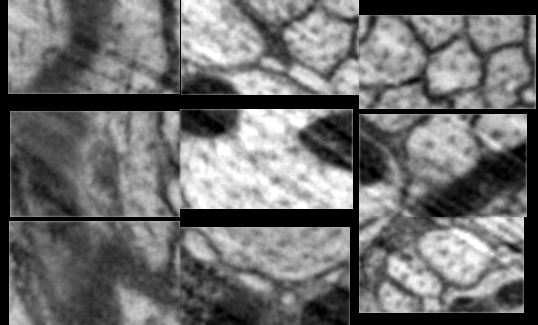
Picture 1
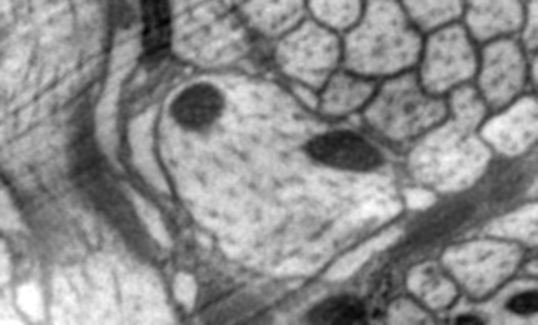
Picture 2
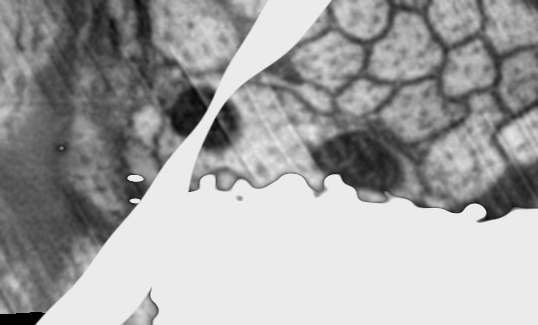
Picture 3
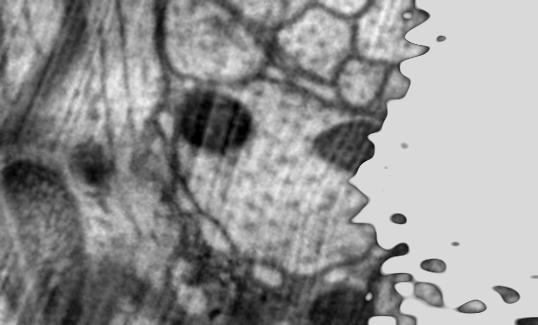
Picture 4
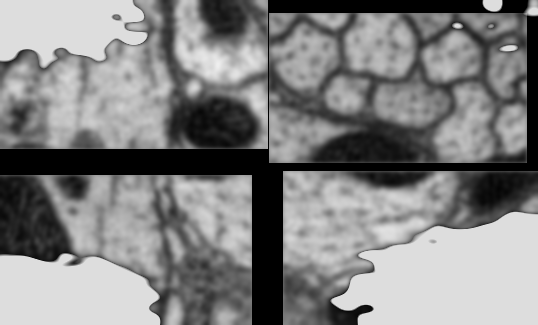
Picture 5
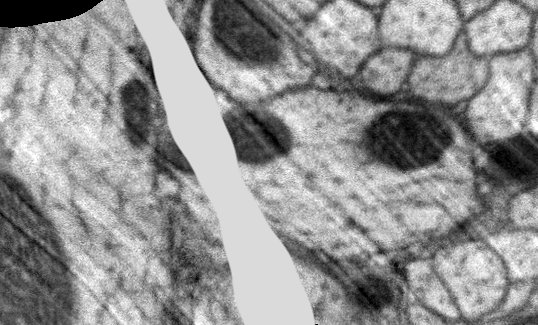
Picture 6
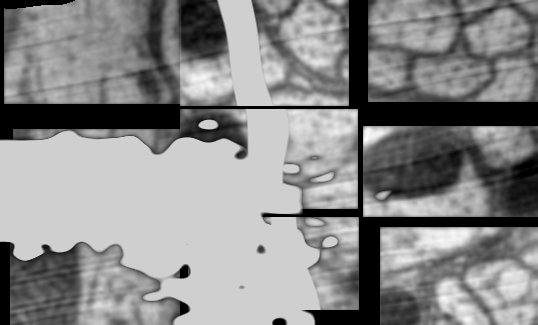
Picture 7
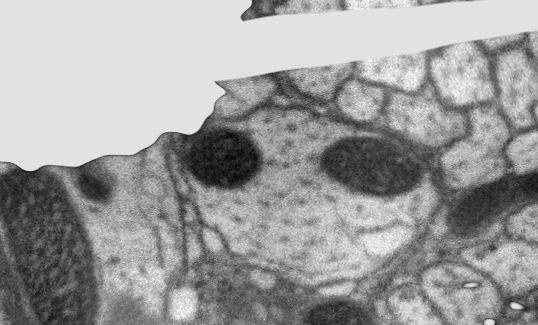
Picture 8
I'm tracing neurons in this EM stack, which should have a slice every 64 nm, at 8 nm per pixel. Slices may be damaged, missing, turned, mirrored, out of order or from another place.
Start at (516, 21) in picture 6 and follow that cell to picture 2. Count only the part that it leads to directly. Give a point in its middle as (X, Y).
(449, 59)

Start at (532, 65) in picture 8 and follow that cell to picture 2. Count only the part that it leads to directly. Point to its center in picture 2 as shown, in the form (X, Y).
(503, 73)

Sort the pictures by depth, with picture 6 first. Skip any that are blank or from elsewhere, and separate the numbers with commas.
6, 7, 5, 8, 4, 1, 3, 2

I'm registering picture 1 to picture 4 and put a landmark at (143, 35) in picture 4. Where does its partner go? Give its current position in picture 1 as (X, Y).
(150, 24)

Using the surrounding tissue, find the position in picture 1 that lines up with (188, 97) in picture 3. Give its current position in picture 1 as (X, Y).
(197, 83)

